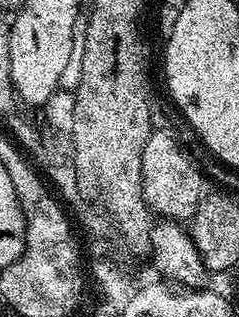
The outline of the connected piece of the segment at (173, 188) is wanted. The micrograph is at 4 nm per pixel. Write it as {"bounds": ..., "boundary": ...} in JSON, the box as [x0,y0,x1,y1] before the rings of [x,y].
{"bounds":[141,128,205,224],"boundary":[[[159,128],[152,129],[149,140],[145,140],[145,153],[141,156],[141,188],[152,215],[180,224],[192,218],[205,197],[202,172],[191,163],[178,140]]]}

